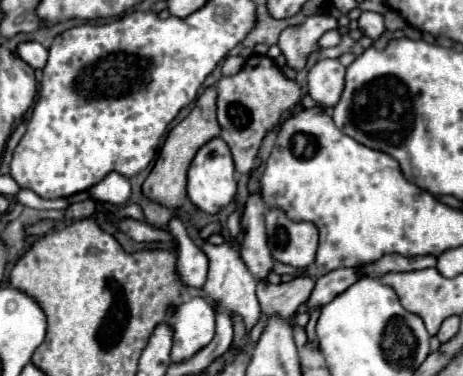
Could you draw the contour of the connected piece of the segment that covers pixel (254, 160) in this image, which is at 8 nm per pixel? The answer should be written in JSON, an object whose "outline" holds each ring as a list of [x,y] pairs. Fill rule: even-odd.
{"outline":[[[252,54],[244,68],[234,76],[222,76],[216,82],[218,90],[218,122],[220,122],[220,138],[232,150],[236,172],[238,174],[252,174],[260,168],[260,146],[268,132],[272,132],[282,118],[282,112],[290,110],[290,114],[298,114],[304,110],[302,102],[302,88],[296,80],[286,78],[276,62],[270,56]]]}

